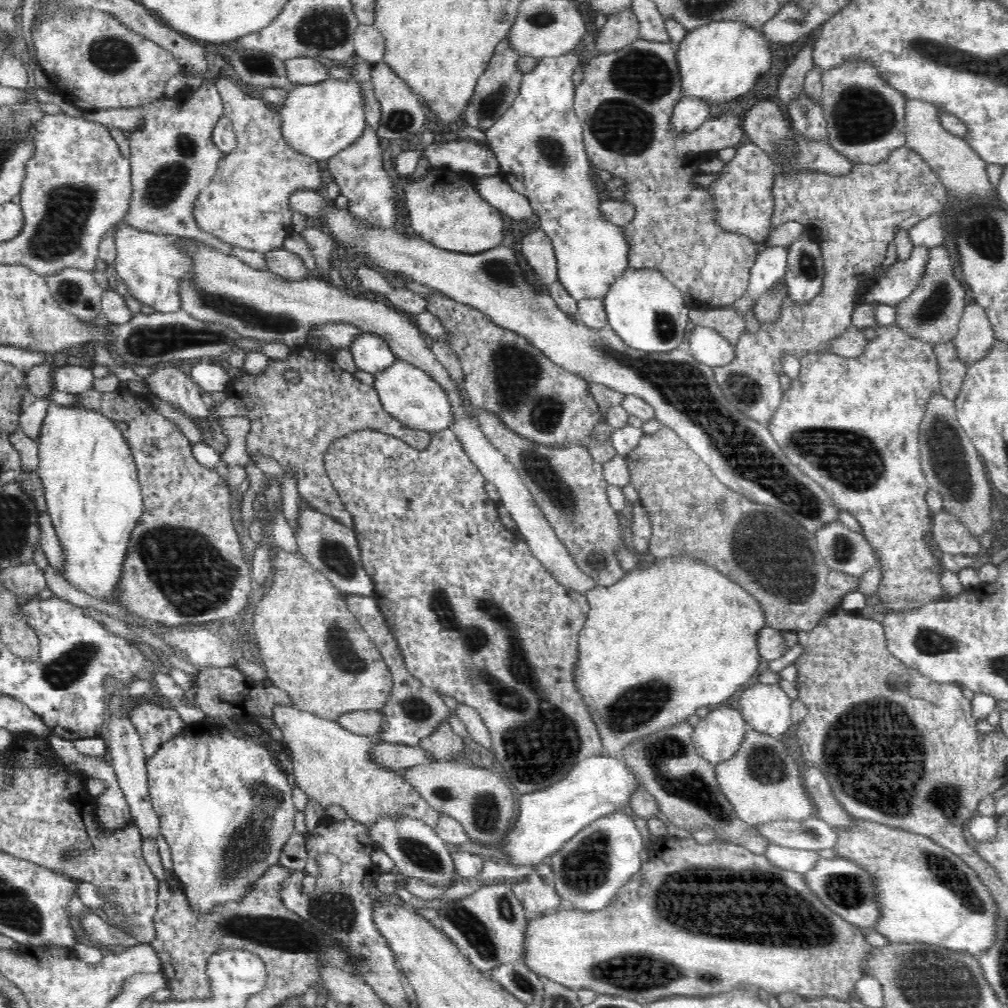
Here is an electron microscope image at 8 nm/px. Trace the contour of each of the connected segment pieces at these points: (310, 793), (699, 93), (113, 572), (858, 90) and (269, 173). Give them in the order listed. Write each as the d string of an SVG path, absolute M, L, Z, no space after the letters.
M275 704L271 712L293 764L292 785L306 793L308 800L314 800L325 810L336 805L344 809L348 819L363 826L382 816L394 816L418 818L436 828L442 815L416 793L399 771L386 769L370 757L370 750L382 741L378 736L354 734L340 722L331 722L294 706Z
M714 22L698 27L689 31L675 48L679 68L679 86L683 96L673 108L670 127L680 134L692 132L704 124L710 118L710 104L718 104L726 100L734 101L736 96L746 94L758 82L760 74L764 74L772 66L772 50L768 41L763 38L762 32L747 28L745 24L738 22Z
M56 403L50 404L46 416L44 417L40 438L38 438L38 468L37 475L40 477L45 501L47 504L48 514L51 516L52 524L54 525L55 532L58 535L58 539L65 550L66 563L66 578L68 582L72 582L76 588L92 594L92 596L100 596L100 598L106 598L112 602L112 594L118 586L118 596L120 596L120 582L123 582L124 564L127 550L129 548L130 535L133 534L134 527L137 526L138 520L141 519L144 510L144 501L141 493L141 488L138 482L138 471L135 470L134 459L131 458L130 448L128 448L127 441L123 439L122 432L114 421L110 420L110 417L98 413L94 409L86 409L82 407L62 406Z
M846 61L842 66L831 68L828 71L821 69L821 79L823 94L820 105L825 116L825 121L827 122L826 136L828 143L835 151L840 152L840 154L844 155L847 159L850 159L850 162L854 164L878 164L888 159L894 150L897 150L897 148L906 144L906 127L904 127L904 124L906 124L905 106L907 99L902 92L894 90L894 87L890 86L890 83L883 82L883 80L879 78L877 72L875 72L874 66L867 64L867 62Z
M230 78L215 81L221 94L224 119L235 132L236 147L217 164L218 168L195 198L191 208L199 230L219 242L266 253L282 247L290 233L291 214L287 198L300 189L316 190L322 182L318 162L291 150L279 134L279 115L272 106L252 98Z

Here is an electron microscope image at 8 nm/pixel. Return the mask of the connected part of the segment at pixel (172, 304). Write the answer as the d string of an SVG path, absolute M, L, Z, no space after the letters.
M120 223L114 234L114 250L117 255L113 265L122 278L129 294L142 305L160 313L180 311L177 281L191 271L189 258L179 252L176 236L144 232L128 224Z

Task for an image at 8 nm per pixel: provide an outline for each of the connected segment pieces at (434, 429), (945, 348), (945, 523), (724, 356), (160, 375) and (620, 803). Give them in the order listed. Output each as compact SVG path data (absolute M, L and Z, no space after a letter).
M398 359L384 372L375 374L373 387L385 411L413 430L440 434L442 431L448 431L454 424L454 409L450 405L446 389L434 381L430 374L424 373L408 362Z
M955 340L938 342L931 347L940 368L940 392L954 400L965 382L969 366L958 357Z
M944 510L933 518L933 536L942 552L968 555L984 551L979 538L969 534L957 518Z
M698 325L688 334L685 347L694 359L714 367L726 366L735 358L735 346L717 330Z
M157 366L150 376L146 376L146 384L153 396L171 402L186 414L206 417L210 412L202 400L203 391L200 385L189 374L185 374L176 366Z
M602 754L581 760L556 785L520 796L518 822L511 832L507 832L508 842L504 848L514 860L514 866L540 864L556 855L575 834L600 817L628 811L631 794L640 787L637 774L620 758Z

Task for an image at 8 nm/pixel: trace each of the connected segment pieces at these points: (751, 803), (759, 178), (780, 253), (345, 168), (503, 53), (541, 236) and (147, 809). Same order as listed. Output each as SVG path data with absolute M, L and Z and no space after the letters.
M748 728L739 750L730 757L714 764L719 791L731 803L737 818L748 825L764 825L768 821L804 821L815 816L811 797L805 792L802 769L788 755L780 737Z
M749 140L736 147L736 158L726 164L722 178L710 186L710 190L716 196L716 208L718 208L718 222L722 229L736 234L750 237L751 242L762 242L764 236L772 228L772 216L775 211L775 202L772 202L774 184L776 184L777 172L774 161L769 159L759 146Z
M766 245L764 250L757 254L744 296L731 305L732 309L736 309L742 317L750 310L754 310L762 293L765 293L779 278L785 276L788 270L787 249L788 246Z
M367 125L364 134L328 160L328 170L334 176L333 181L340 187L342 196L349 200L349 212L362 221L381 228L394 228L396 224L396 178L384 169L380 154L380 138L377 132Z
M504 38L494 49L493 58L489 60L488 68L484 74L477 80L477 86L474 87L474 96L470 104L465 108L466 125L476 130L485 132L488 128L506 112L517 99L520 91L524 72L518 67L518 62L522 60L520 53L510 45L510 39Z
M538 228L526 235L520 244L520 254L533 268L534 276L538 282L549 286L557 280L557 260L550 237Z
M118 694L110 700L112 708L112 718L110 718L110 748L109 754L111 762L119 782L119 788L130 806L130 815L132 822L140 829L142 839L152 839L156 841L159 833L159 817L154 811L149 796L149 787L147 784L147 758L143 751L143 744L139 734L135 731L134 725L130 718L124 716L122 712L122 700Z

